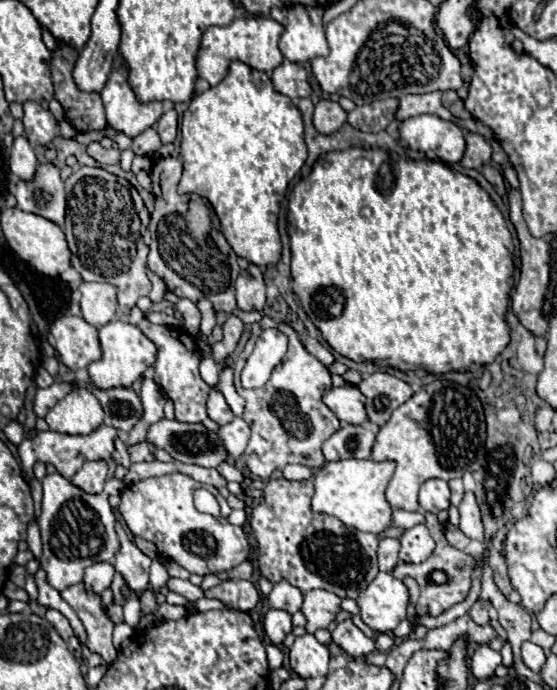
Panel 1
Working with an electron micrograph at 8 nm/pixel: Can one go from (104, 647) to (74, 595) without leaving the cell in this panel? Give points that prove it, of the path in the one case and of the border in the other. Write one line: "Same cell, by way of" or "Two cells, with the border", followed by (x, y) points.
Same cell, by way of (87, 618)

